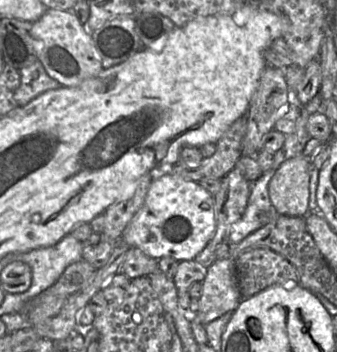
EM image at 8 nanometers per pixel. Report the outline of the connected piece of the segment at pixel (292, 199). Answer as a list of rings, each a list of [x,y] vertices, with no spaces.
[[[302,153],[285,160],[268,186],[272,205],[279,214],[303,216],[309,212],[310,158]]]

